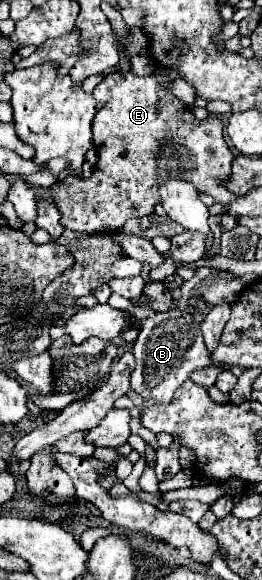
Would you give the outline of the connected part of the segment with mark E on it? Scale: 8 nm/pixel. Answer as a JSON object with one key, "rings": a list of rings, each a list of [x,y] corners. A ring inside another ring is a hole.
{"rings":[[[131,72],[127,74],[109,74],[93,90],[95,100],[103,100],[103,108],[93,118],[93,144],[99,152],[99,162],[93,168],[89,178],[67,176],[61,182],[51,186],[51,200],[61,212],[63,228],[95,234],[103,230],[119,230],[129,218],[143,218],[153,214],[153,208],[159,204],[159,186],[169,180],[191,182],[199,194],[209,194],[221,206],[231,206],[241,196],[229,192],[225,182],[231,174],[231,162],[235,160],[223,138],[223,122],[215,116],[197,122],[191,108],[187,108],[173,94],[163,90],[153,76],[137,78]]]}

